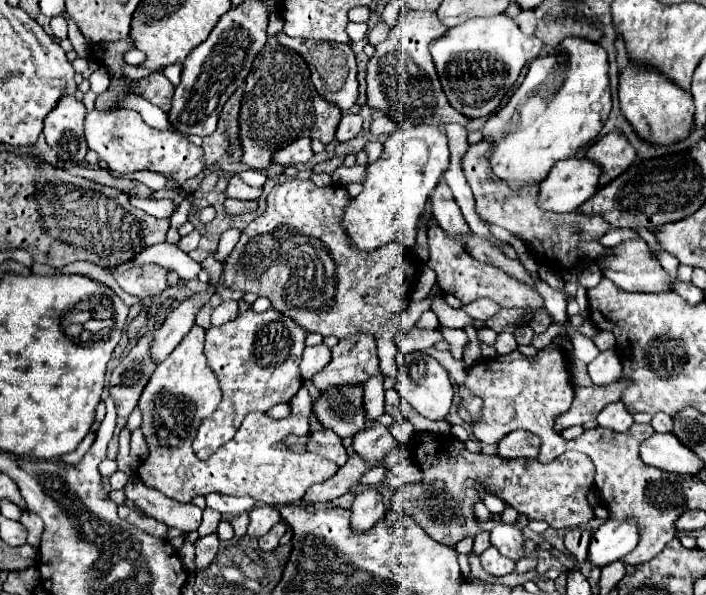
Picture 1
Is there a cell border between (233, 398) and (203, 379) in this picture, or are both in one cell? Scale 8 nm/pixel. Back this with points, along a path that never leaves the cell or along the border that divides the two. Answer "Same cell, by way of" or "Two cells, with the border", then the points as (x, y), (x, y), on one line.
Two cells, with the border (206, 330), (204, 354), (208, 359), (208, 366), (215, 371), (216, 376), (219, 378), (223, 398), (217, 410), (200, 424), (198, 434), (194, 438)

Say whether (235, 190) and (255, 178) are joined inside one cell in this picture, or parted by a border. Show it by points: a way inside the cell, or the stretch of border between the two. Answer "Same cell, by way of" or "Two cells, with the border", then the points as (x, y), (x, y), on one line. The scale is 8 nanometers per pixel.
Two cells, with the border (239, 174), (241, 176), (241, 179), (247, 185), (253, 187), (262, 187)

